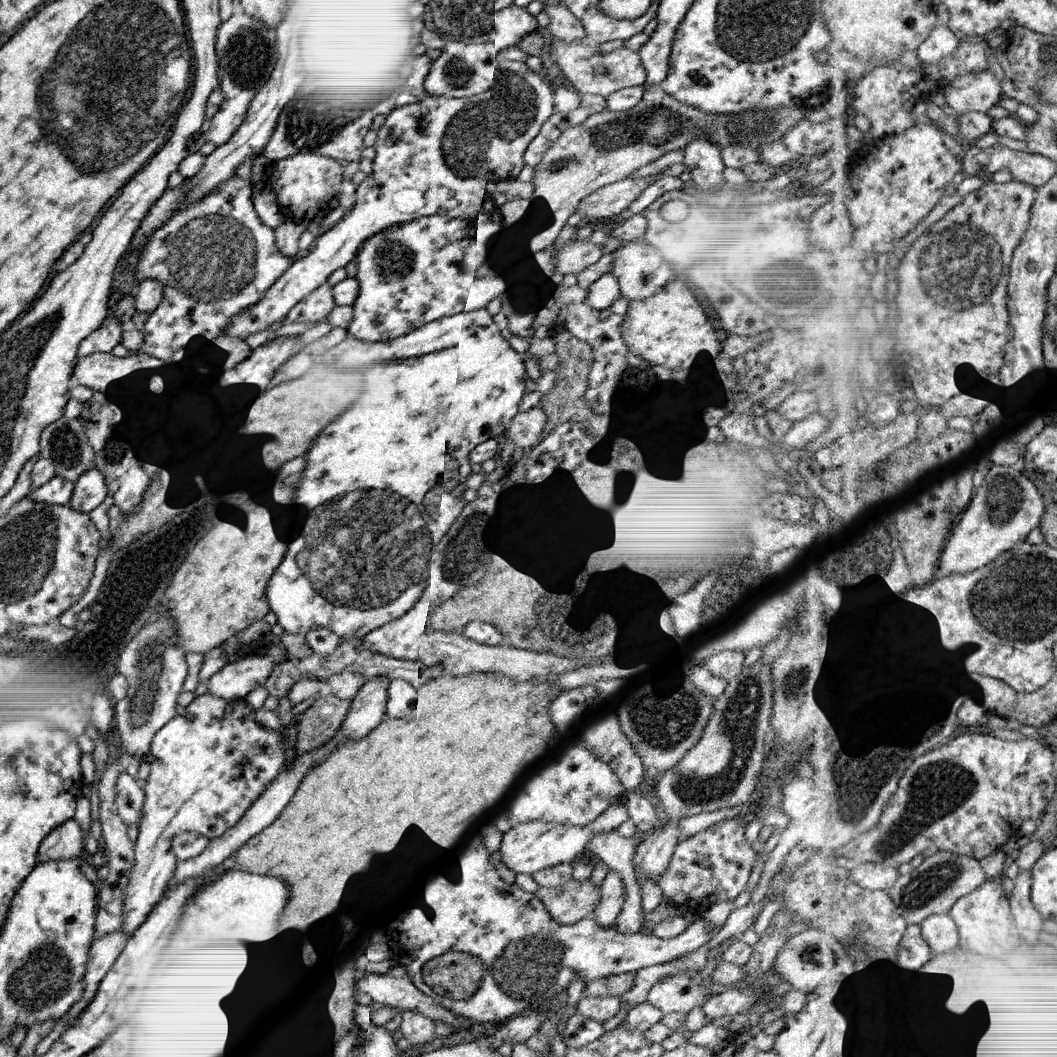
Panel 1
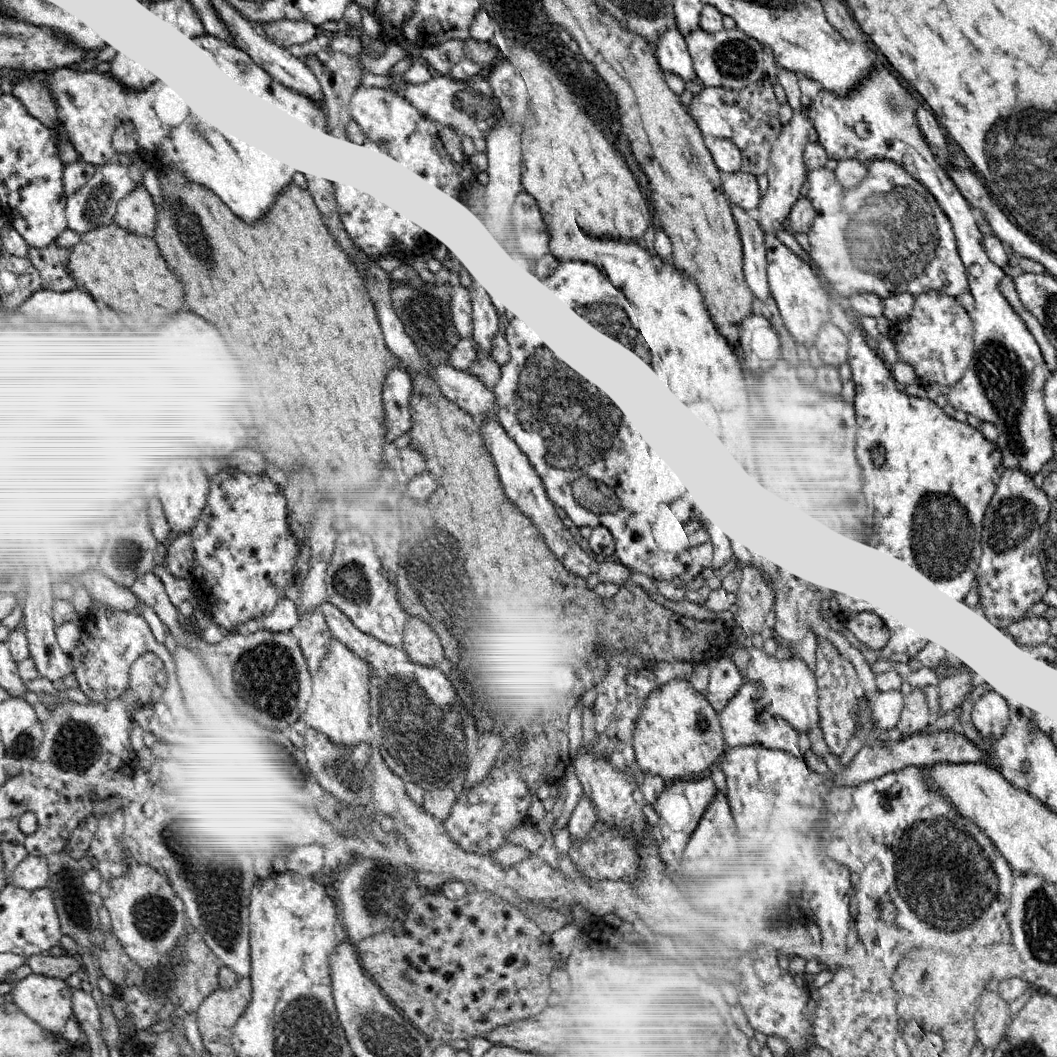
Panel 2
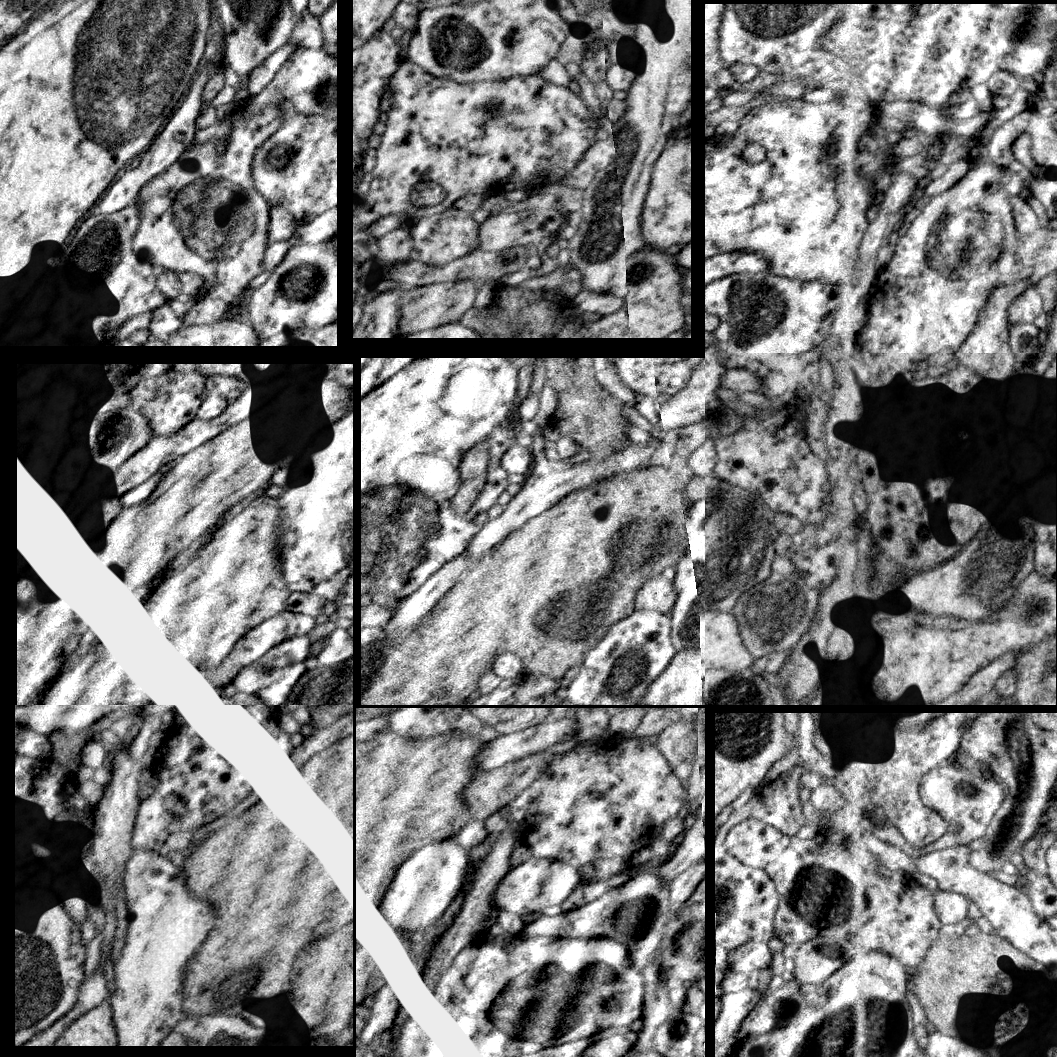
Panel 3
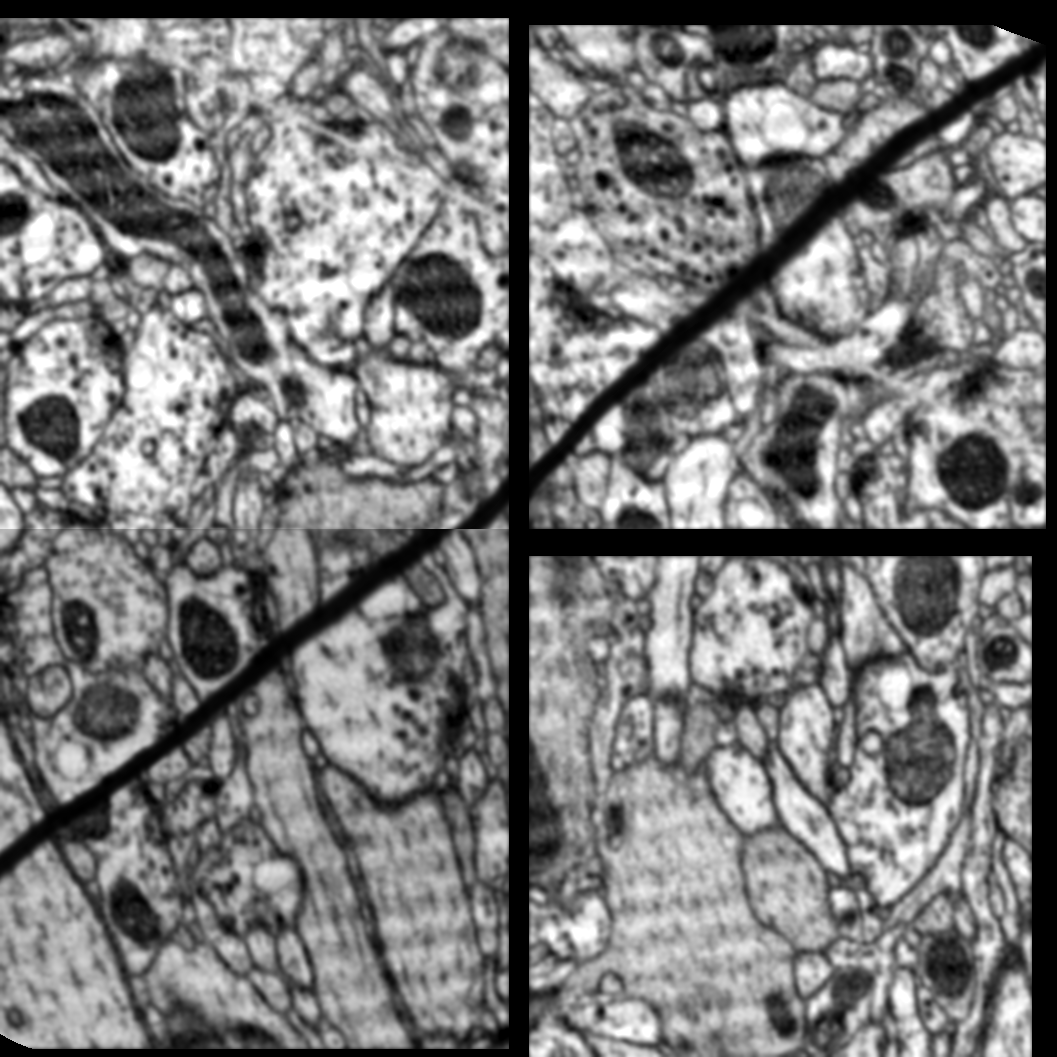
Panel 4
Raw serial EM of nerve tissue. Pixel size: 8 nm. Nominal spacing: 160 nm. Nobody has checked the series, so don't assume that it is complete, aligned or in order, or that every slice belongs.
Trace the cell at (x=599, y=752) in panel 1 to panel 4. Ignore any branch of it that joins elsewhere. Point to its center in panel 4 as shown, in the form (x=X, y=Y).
(x=749, y=511)

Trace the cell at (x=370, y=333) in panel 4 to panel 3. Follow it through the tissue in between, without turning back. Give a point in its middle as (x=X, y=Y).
(x=714, y=269)

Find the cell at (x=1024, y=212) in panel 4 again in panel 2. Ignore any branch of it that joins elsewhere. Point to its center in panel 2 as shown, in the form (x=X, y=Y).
(x=47, y=1002)

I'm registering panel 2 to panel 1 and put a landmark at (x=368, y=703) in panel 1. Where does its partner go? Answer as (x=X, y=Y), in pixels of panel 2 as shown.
(x=423, y=366)

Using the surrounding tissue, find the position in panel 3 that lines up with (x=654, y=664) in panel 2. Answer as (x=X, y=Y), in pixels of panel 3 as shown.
(x=618, y=382)

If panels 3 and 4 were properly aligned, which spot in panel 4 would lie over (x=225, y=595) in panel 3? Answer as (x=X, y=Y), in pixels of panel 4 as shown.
(x=403, y=838)

